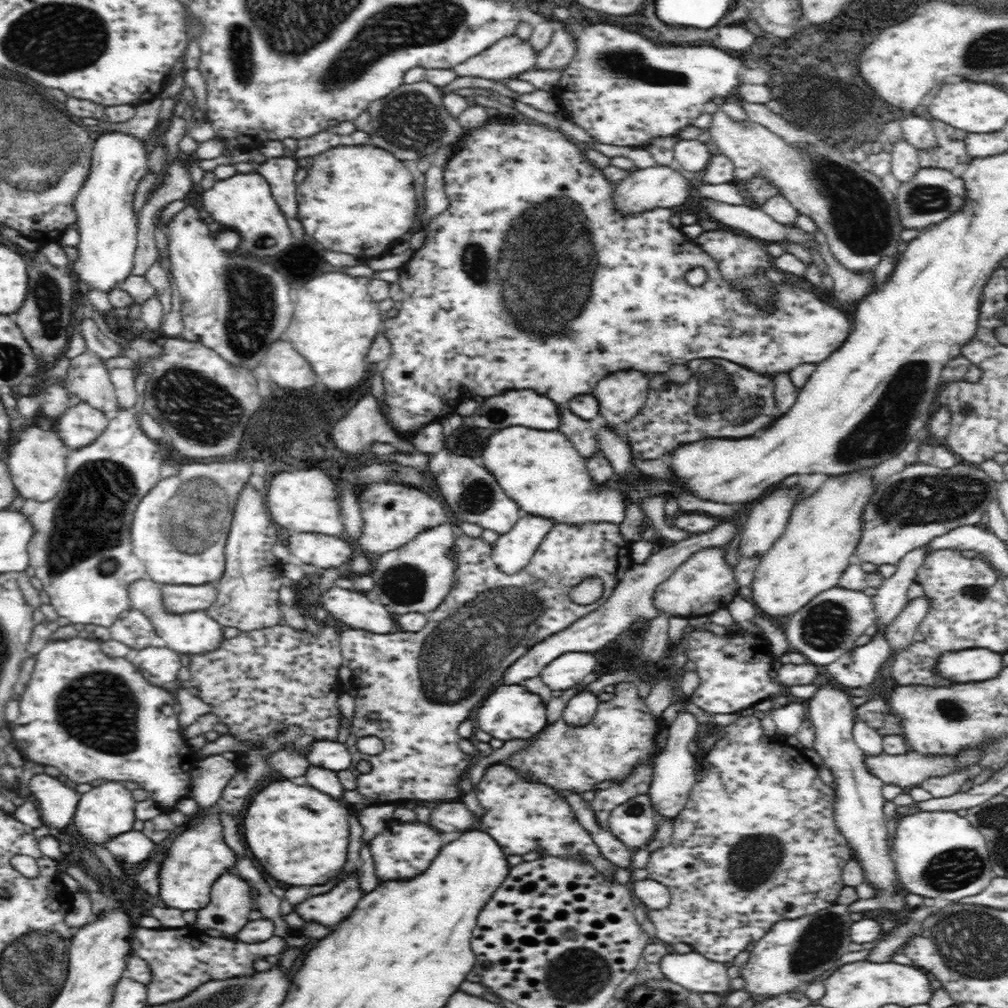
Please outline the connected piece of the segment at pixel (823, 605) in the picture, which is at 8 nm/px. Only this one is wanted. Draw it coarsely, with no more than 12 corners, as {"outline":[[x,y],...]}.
{"outline":[[836,586],[789,617],[794,651],[823,669],[875,622],[871,596]]}

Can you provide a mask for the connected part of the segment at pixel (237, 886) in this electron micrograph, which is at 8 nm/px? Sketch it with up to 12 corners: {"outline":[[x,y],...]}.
{"outline":[[224,875],[197,926],[238,940],[254,896],[246,880]]}

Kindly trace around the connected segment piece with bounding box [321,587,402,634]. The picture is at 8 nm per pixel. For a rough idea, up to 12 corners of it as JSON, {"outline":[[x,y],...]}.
{"outline":[[332,587],[321,604],[345,628],[402,630],[386,606]]}

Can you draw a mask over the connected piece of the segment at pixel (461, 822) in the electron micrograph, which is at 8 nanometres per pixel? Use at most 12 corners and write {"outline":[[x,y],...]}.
{"outline":[[440,804],[430,826],[440,832],[464,832],[472,812],[464,804]]}

